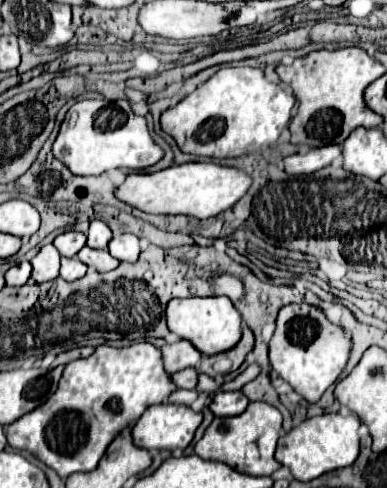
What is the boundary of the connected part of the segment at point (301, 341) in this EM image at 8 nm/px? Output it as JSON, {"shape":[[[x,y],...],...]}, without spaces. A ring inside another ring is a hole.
{"shape":[[[308,303],[286,305],[276,319],[274,335],[268,343],[268,357],[272,369],[308,403],[316,403],[322,393],[344,371],[350,355],[350,341],[344,337],[340,325],[330,323],[324,313]]]}

